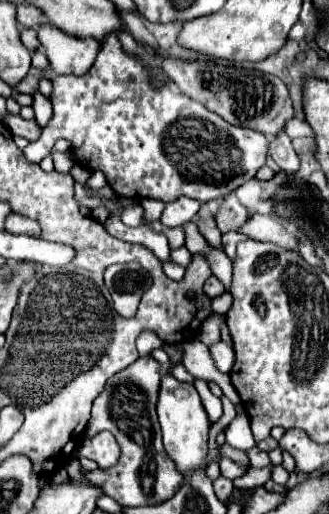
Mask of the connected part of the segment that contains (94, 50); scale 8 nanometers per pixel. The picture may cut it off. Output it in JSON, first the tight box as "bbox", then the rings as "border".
{"bbox":[39,25,101,75],"border":[[[49,25],[39,29],[39,43],[57,75],[85,75],[101,49],[95,39],[71,39]]]}

